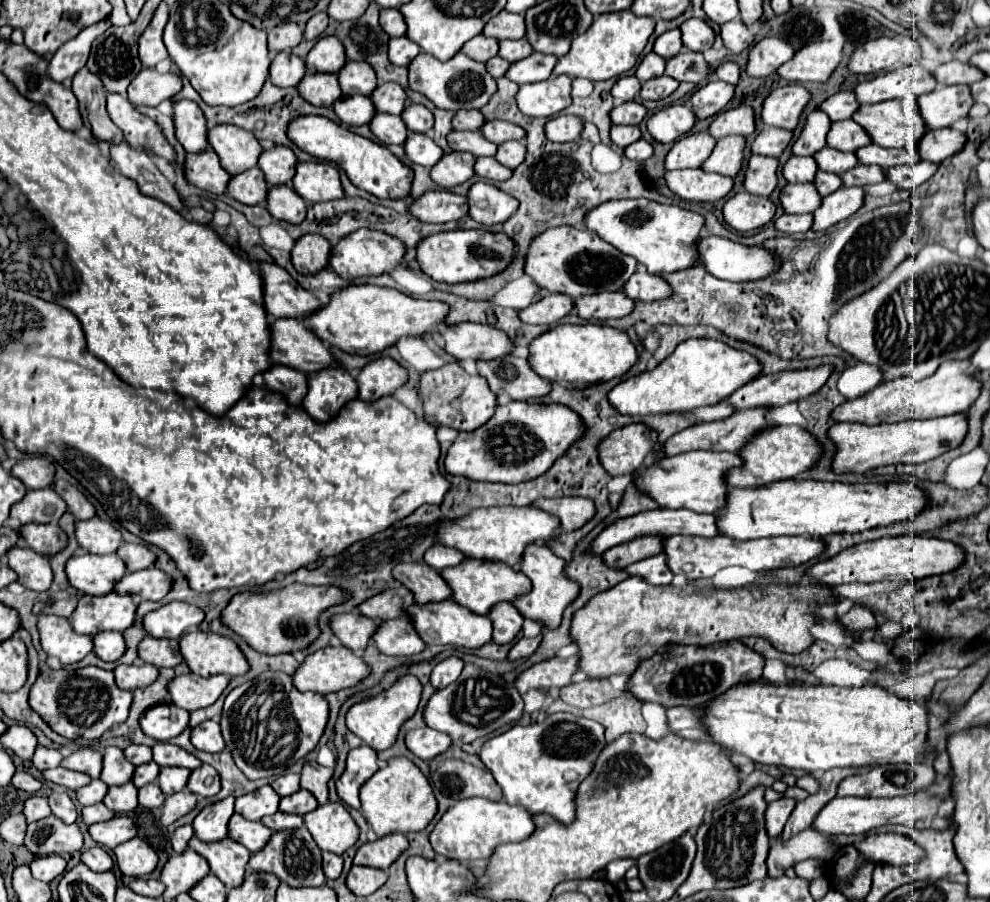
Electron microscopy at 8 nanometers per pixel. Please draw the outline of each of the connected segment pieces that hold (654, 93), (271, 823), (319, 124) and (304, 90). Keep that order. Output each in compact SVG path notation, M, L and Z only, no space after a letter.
M664 74L660 78L652 78L652 80L644 82L642 90L640 90L640 98L642 100L662 100L662 98L670 96L676 88L678 88L678 82Z
M276 812L276 814L268 816L268 818L264 818L262 824L268 826L272 832L280 832L280 830L296 830L296 828L302 826L302 816Z
M296 116L288 124L288 138L304 152L318 160L326 160L342 168L354 186L374 194L376 198L392 198L392 200L406 200L412 190L414 170L400 162L386 146L380 146L364 136L358 136L340 124L332 122L324 116Z
M306 74L298 84L300 96L314 106L334 106L342 98L336 74Z

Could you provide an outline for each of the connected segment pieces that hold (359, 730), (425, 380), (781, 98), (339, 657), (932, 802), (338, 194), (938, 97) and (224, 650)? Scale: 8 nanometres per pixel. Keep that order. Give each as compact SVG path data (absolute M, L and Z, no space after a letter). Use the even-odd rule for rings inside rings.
M404 676L390 690L382 692L380 696L352 706L348 716L346 716L346 726L350 728L350 732L354 732L372 750L376 750L376 752L388 750L396 744L396 738L398 738L402 724L406 720L410 720L414 716L414 712L418 710L420 696L422 696L422 684L418 682L418 678L416 676Z
M448 364L438 370L424 372L420 380L420 396L424 400L424 414L430 422L438 426L452 426L462 432L472 432L482 422L488 422L498 406L496 394L492 394L488 382L482 376L468 376L458 364ZM460 376L468 380L458 382Z
M800 84L774 88L762 106L764 124L784 130L794 130L810 98L812 98L810 92Z
M328 646L322 648L314 654L310 654L304 664L300 664L300 668L296 670L296 674L292 676L294 686L302 692L318 692L322 696L330 694L330 692L338 692L344 688L354 688L356 684L360 684L364 678L370 676L370 666L364 664L364 660L360 656L356 656L352 650L344 648L344 646Z
M944 780L944 782L936 782L926 792L918 792L916 796L896 796L896 798L840 798L840 796L836 796L818 812L818 816L812 822L812 828L826 836L838 836L838 834L852 836L852 834L866 834L874 828L888 826L888 824L914 826L916 820L936 816L940 804L950 794L952 794L950 782Z
M300 162L296 166L292 186L306 200L306 204L344 198L338 168L326 162Z
M938 86L930 94L918 98L922 118L928 128L946 128L956 120L966 118L974 98L970 94L970 86Z
M188 632L180 638L180 652L190 670L198 676L242 676L250 670L246 656L234 640L218 636L214 632Z

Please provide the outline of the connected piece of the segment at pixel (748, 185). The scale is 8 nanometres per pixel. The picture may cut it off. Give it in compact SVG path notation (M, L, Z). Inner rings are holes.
M752 156L748 160L744 188L756 196L770 196L778 184L778 158Z

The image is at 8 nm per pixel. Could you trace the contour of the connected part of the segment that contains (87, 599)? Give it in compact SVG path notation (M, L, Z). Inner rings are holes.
M110 592L106 596L84 594L84 596L80 596L78 608L72 614L72 626L78 634L88 634L88 636L94 636L94 634L104 632L104 630L124 632L126 628L130 628L134 624L136 608L138 608L138 604L134 602L132 596L122 596L122 594L116 594L116 592Z

